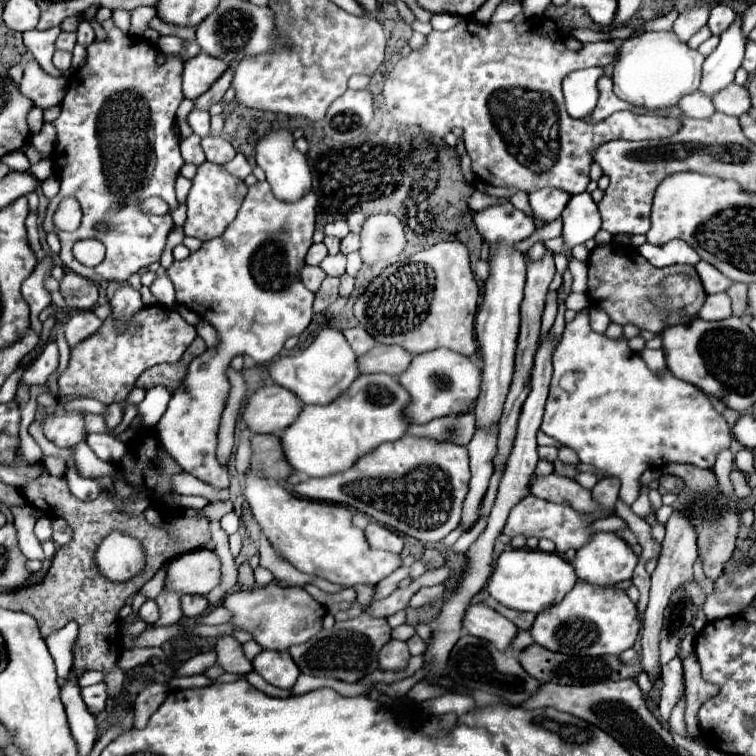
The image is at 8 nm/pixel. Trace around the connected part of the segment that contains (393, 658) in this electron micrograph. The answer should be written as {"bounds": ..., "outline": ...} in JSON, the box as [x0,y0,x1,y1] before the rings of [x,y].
{"bounds":[378,640,410,670],"outline":[[[390,640],[386,646],[382,646],[382,650],[378,652],[378,668],[380,670],[404,670],[408,666],[410,660],[410,652],[406,642],[398,642],[398,640]]]}

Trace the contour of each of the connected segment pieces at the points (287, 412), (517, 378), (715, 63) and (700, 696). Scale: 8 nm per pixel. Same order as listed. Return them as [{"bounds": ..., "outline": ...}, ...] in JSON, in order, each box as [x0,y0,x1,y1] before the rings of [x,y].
[{"bounds":[240,386,302,434],"outline":[[[280,386],[258,388],[240,412],[242,422],[254,434],[278,434],[298,416],[302,402]]]},{"bounds":[494,250,554,468],"outline":[[[546,250],[546,254],[540,260],[534,260],[532,264],[528,264],[528,274],[526,274],[526,288],[524,288],[524,302],[522,302],[522,324],[520,324],[520,336],[518,336],[518,348],[516,348],[516,368],[514,368],[514,378],[512,378],[512,386],[504,404],[504,412],[500,418],[500,434],[498,434],[498,454],[494,458],[494,468],[502,468],[506,464],[506,458],[510,456],[512,450],[512,442],[514,442],[514,434],[516,434],[516,420],[520,414],[520,408],[530,392],[530,372],[532,372],[532,364],[534,364],[534,354],[536,354],[536,342],[538,342],[538,330],[540,330],[540,316],[544,310],[544,300],[546,300],[546,290],[548,284],[554,278],[554,252]]]},{"bounds":[700,14,746,96],"outline":[[[742,14],[730,24],[730,28],[720,36],[720,44],[704,62],[704,74],[700,90],[706,96],[714,96],[718,90],[734,82],[736,70],[742,66],[746,48],[746,36],[742,32]]]},{"bounds":[682,654,718,736],"outline":[[[688,654],[682,660],[682,668],[684,668],[684,682],[686,682],[686,710],[684,710],[684,722],[686,722],[686,730],[690,736],[698,736],[700,734],[700,726],[698,726],[698,710],[702,706],[702,702],[706,698],[712,698],[718,688],[712,684],[706,684],[700,676],[700,666],[698,666],[698,658],[696,654]]]}]

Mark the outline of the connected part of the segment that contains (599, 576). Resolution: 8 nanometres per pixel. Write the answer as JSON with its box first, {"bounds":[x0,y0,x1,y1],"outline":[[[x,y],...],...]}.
{"bounds":[572,532,638,588],"outline":[[[598,532],[590,538],[588,546],[576,552],[572,566],[578,578],[606,588],[620,580],[630,580],[636,562],[638,556],[616,532]]]}

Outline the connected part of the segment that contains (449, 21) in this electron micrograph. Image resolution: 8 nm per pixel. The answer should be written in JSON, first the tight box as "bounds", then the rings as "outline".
{"bounds":[430,14,458,30],"outline":[[[434,14],[430,18],[430,24],[434,30],[450,30],[456,26],[456,22],[458,22],[458,18],[452,14]]]}

